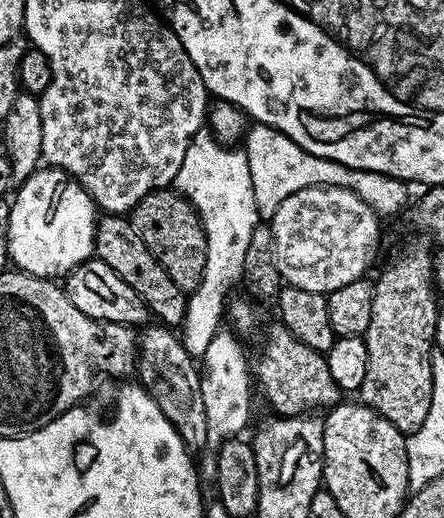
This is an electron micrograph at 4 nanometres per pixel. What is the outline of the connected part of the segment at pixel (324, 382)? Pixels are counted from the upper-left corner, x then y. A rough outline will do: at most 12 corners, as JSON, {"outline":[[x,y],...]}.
{"outline":[[234,302],[231,329],[257,337],[250,370],[277,415],[331,408],[342,391],[321,351],[257,307]]}

